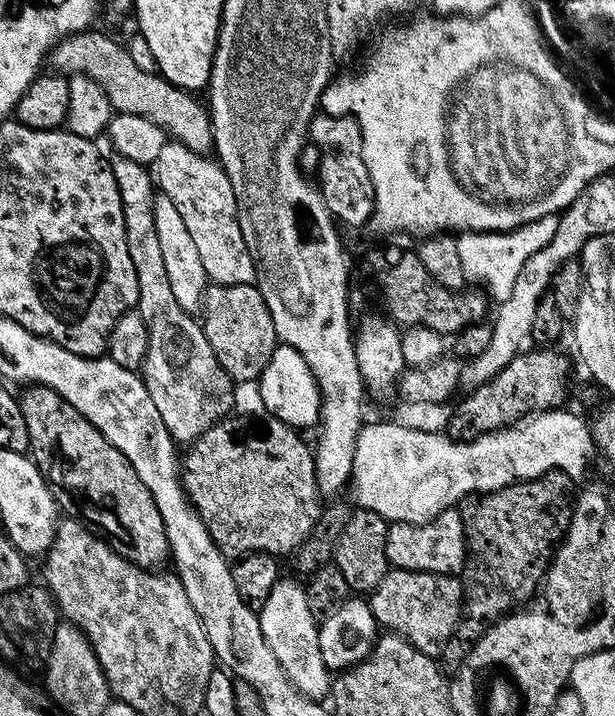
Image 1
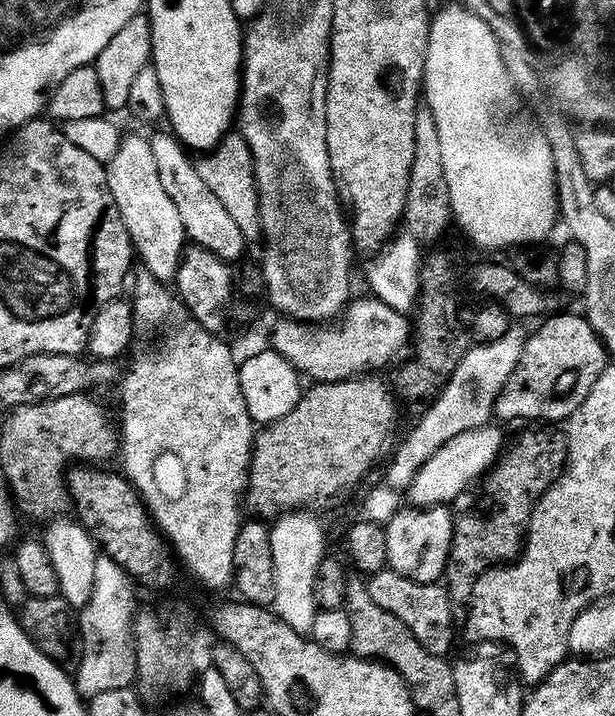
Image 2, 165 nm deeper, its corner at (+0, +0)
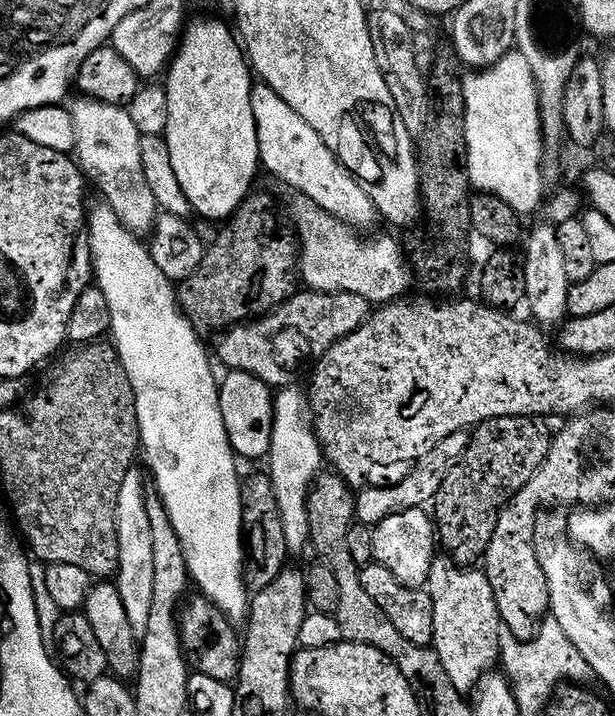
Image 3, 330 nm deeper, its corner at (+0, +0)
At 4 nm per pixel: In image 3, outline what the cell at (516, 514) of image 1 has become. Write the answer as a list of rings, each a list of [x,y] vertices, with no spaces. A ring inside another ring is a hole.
[[[495,416],[471,429],[464,453],[449,466],[430,504],[439,547],[454,563],[472,566],[483,557],[494,534],[497,511],[542,466],[553,438],[544,424],[534,416]]]

